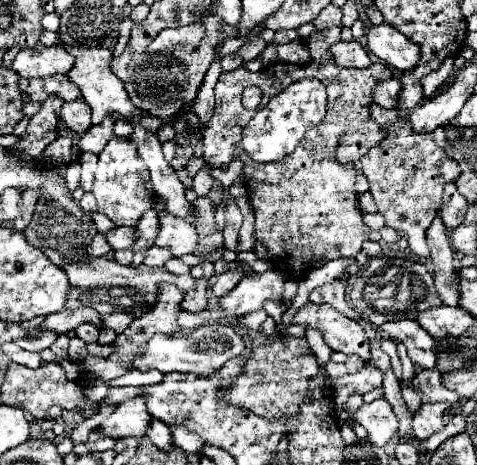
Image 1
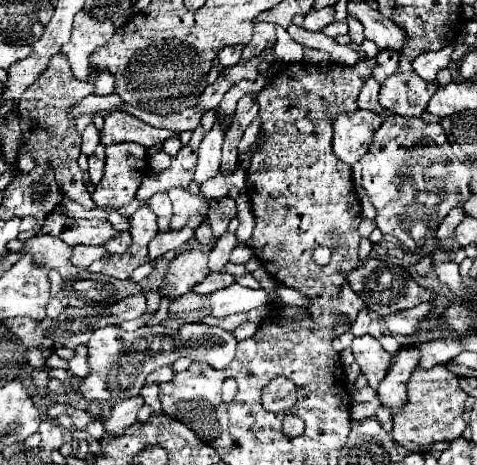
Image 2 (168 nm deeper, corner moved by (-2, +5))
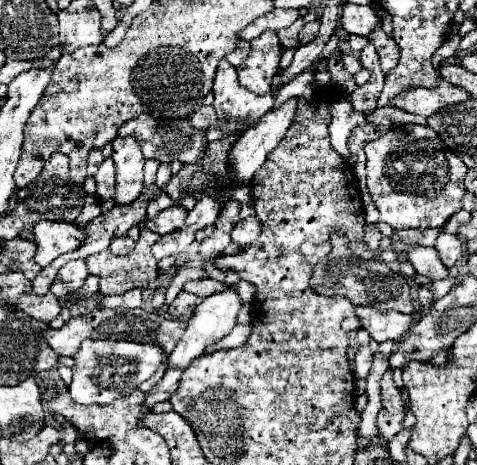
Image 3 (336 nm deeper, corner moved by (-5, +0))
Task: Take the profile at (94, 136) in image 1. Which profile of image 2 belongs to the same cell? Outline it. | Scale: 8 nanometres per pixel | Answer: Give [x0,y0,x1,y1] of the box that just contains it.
[101,111,177,147]

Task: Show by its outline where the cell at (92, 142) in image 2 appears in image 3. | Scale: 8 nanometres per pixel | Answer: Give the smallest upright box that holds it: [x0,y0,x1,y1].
[88,150,104,176]

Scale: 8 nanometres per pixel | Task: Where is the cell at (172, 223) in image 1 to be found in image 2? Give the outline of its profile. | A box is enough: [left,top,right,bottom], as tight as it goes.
[149,193,173,233]

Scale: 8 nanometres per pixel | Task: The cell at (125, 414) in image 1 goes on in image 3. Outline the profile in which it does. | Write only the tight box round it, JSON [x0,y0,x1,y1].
[168,288,242,370]

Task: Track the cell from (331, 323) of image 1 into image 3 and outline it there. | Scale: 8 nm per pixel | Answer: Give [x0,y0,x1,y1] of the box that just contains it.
[376,372,406,442]

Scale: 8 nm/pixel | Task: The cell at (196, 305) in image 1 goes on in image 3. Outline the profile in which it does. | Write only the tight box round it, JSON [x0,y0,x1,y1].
[232,216,260,246]

